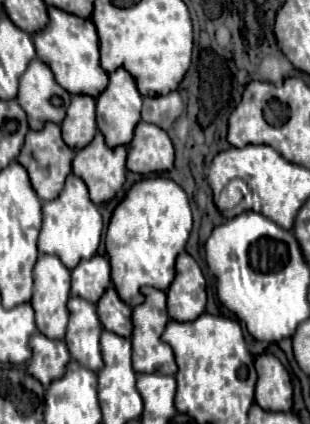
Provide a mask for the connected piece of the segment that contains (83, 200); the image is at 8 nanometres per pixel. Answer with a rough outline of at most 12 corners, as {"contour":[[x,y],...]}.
{"contour":[[67,176],[43,202],[39,252],[73,270],[101,242],[87,186]]}

